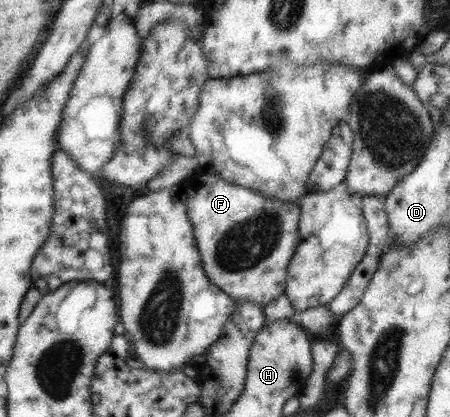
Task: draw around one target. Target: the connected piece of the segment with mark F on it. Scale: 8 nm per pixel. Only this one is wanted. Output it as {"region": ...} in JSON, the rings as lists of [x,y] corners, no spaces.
{"region":[[[198,171],[185,183],[182,190],[187,201],[188,218],[194,228],[197,250],[200,252],[204,272],[208,280],[219,287],[235,302],[253,301],[257,305],[266,305],[285,291],[288,265],[299,244],[298,223],[300,223],[300,204],[302,197],[282,202],[276,198],[266,198],[254,190],[232,185],[217,175]]]}

